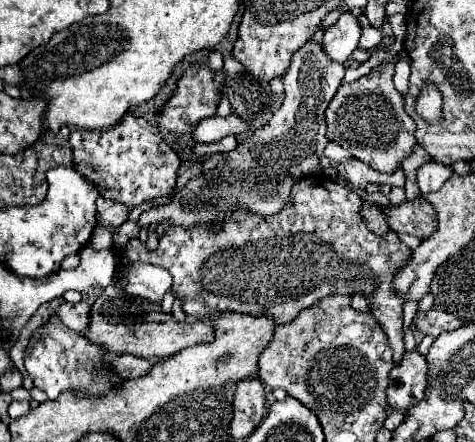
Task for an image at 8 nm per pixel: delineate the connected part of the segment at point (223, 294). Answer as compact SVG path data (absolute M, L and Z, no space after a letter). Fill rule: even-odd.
M311 174L307 178L301 178L293 184L291 188L291 196L289 196L289 206L285 206L279 214L271 214L267 218L261 218L257 214L251 214L249 210L235 210L235 212L229 212L221 224L219 224L219 230L213 230L213 226L193 226L191 230L181 230L179 226L171 226L165 230L165 234L161 236L159 240L159 246L155 250L149 250L139 238L133 238L129 240L129 244L125 246L123 250L123 262L151 262L151 264L163 264L163 268L171 270L171 276L173 276L173 286L171 286L171 292L175 296L175 300L181 302L181 308L185 310L185 314L193 320L201 320L201 318L209 318L213 316L215 312L223 312L223 310L235 310L235 312L249 312L249 314L269 314L271 318L275 318L277 324L287 324L291 322L303 308L309 308L313 306L315 302L319 302L321 298L329 296L329 294L357 294L357 292L365 292L369 294L369 308L373 312L373 316L377 318L377 322L381 324L381 328L385 330L387 338L389 338L389 344L393 348L393 360L395 364L399 360L403 360L403 354L405 354L405 344L403 344L403 300L397 298L391 290L391 282L393 282L393 276L407 264L407 260L411 258L411 250L399 242L397 234L393 230L389 230L387 238L379 238L375 236L367 226L365 222L361 220L361 216L357 214L359 210L359 196L351 190L347 190L343 184L331 180L329 176L317 176L317 174Z

